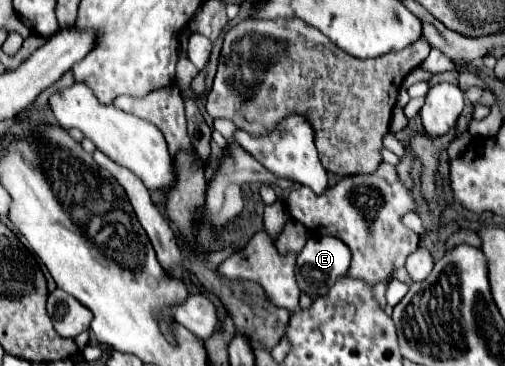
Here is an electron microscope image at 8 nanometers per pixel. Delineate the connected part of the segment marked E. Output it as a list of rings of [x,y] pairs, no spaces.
[[[333,235],[309,237],[303,251],[297,255],[297,283],[309,297],[325,295],[339,275],[345,275],[351,263],[349,247]]]

